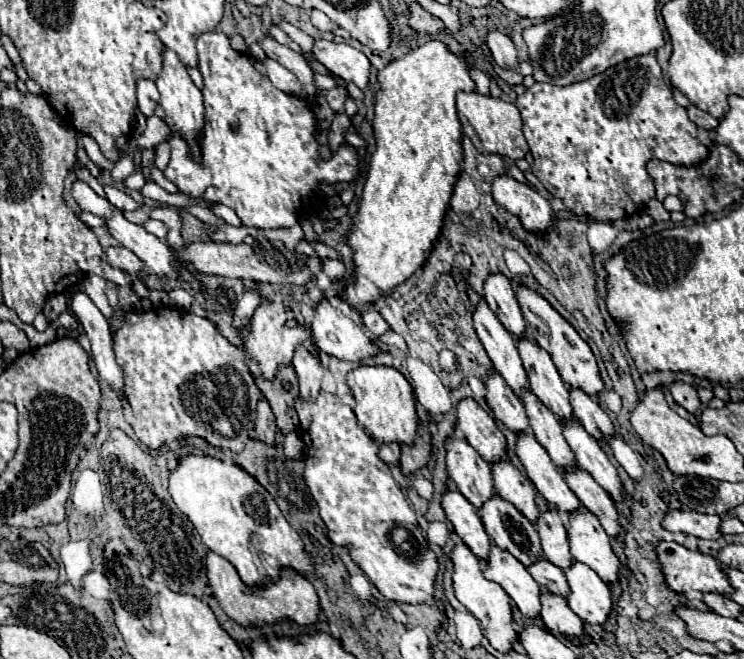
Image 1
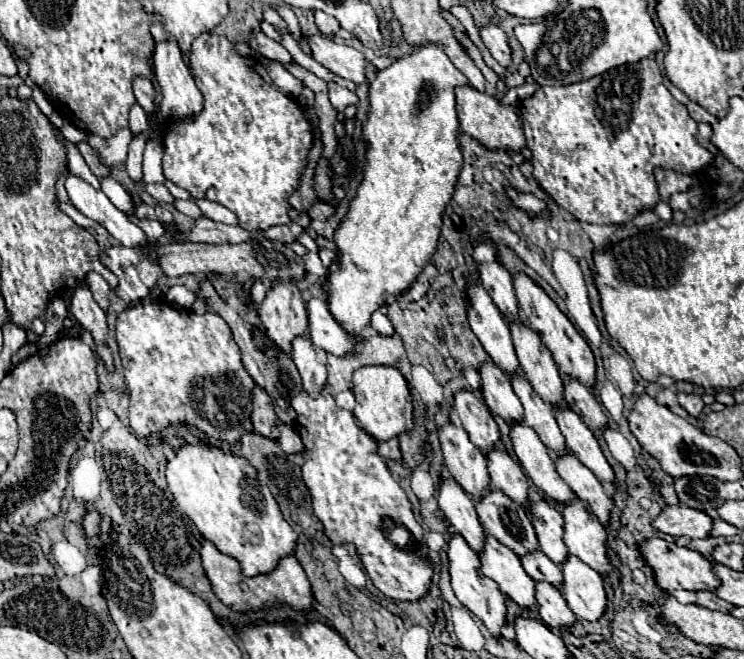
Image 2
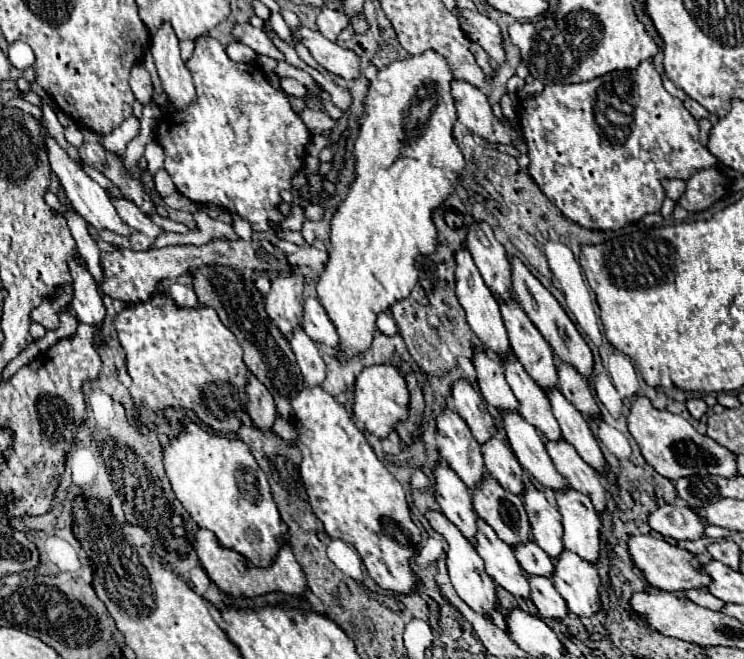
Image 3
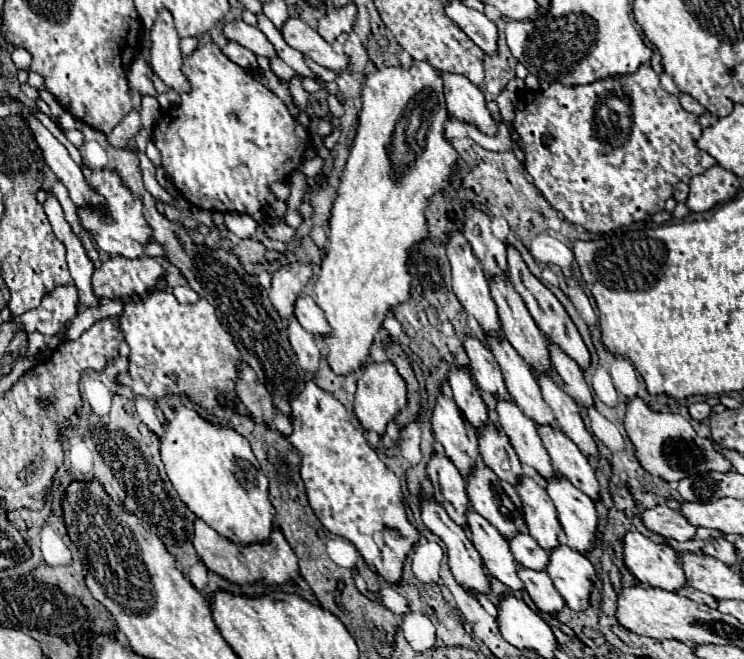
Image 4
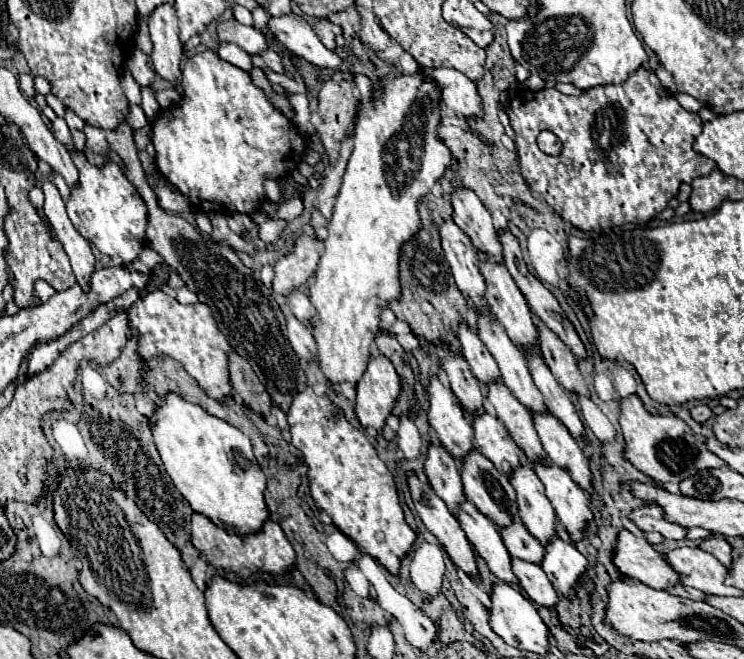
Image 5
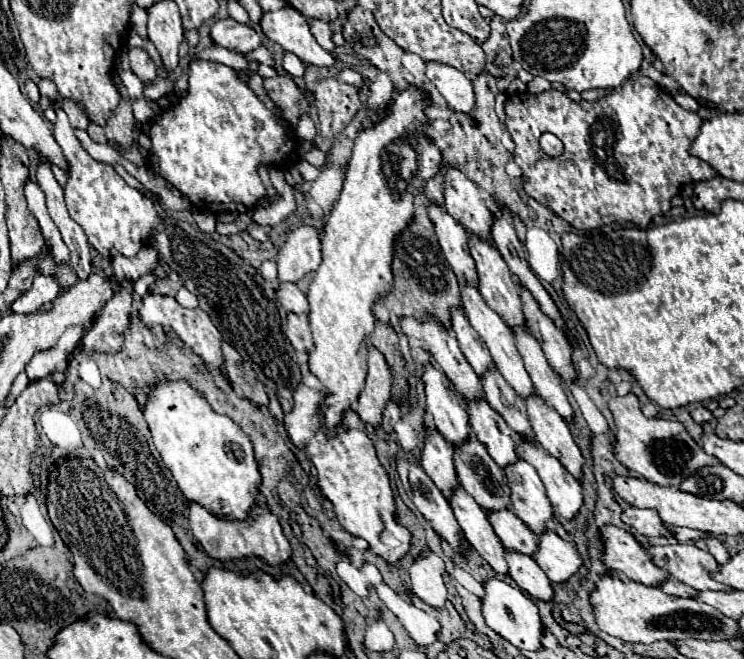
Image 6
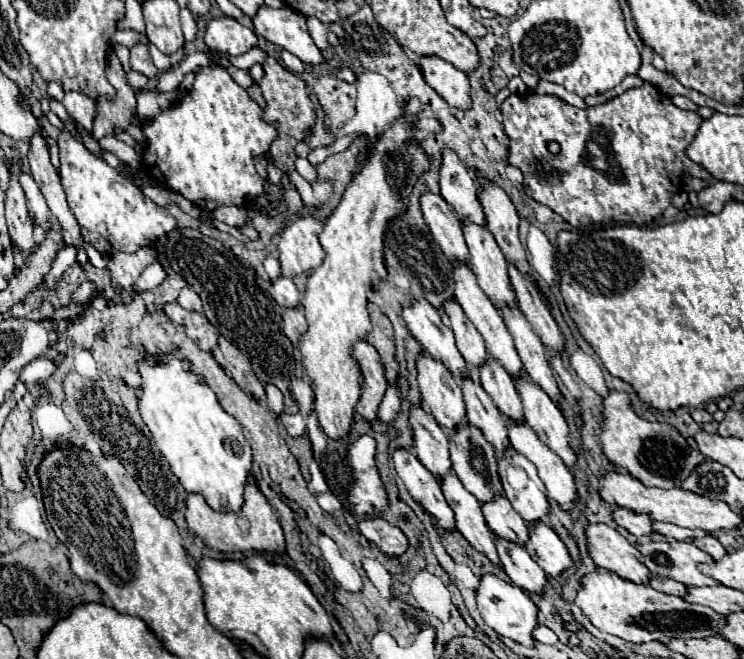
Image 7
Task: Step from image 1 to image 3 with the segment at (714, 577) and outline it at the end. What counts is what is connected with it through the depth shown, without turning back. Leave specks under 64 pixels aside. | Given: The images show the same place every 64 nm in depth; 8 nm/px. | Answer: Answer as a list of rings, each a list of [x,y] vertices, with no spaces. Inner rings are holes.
[[[642,534],[630,536],[628,552],[630,552],[634,566],[642,574],[642,578],[654,588],[660,588],[666,592],[680,592],[688,588],[702,588],[704,584],[708,584],[708,576],[704,576],[702,572],[696,572],[696,564],[700,564],[696,556],[686,550],[680,550],[678,546],[668,544],[666,540],[658,540],[658,538],[642,536]]]

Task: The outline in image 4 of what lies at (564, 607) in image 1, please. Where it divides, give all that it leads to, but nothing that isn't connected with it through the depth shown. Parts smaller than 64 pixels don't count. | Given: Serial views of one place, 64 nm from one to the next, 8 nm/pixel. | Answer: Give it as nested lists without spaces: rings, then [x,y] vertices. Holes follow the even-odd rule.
[[[518,566],[518,576],[524,582],[524,590],[530,594],[538,610],[554,614],[564,606],[564,598],[556,592],[552,580],[548,580],[548,574],[544,570],[538,572],[526,566]]]

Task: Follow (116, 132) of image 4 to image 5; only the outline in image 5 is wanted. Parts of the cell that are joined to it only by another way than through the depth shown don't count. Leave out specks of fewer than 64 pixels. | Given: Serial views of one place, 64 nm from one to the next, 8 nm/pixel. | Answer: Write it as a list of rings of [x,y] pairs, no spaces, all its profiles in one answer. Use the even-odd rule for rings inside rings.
[[[138,104],[130,106],[130,114],[126,116],[126,122],[132,126],[132,130],[138,130],[138,128],[144,128],[144,126],[150,124],[146,114],[144,114],[144,108],[138,106]]]

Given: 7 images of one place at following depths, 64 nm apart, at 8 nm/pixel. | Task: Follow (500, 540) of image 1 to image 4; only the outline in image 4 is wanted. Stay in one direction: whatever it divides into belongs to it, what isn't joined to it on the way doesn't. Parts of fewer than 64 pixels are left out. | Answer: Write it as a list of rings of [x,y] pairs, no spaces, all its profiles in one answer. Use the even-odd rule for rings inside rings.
[[[476,466],[468,476],[466,476],[466,492],[468,492],[468,500],[472,504],[472,508],[484,516],[490,524],[494,524],[498,528],[498,532],[504,538],[512,538],[518,532],[526,532],[526,524],[524,524],[524,514],[522,514],[522,504],[518,498],[518,492],[512,484],[502,482],[490,468],[486,466]]]

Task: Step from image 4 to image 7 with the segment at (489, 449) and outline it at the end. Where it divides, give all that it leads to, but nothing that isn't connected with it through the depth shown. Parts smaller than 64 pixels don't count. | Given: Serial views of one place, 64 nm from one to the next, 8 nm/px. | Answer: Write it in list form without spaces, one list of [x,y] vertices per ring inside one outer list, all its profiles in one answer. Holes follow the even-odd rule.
[[[466,376],[460,380],[460,388],[464,392],[466,416],[470,424],[476,424],[482,430],[484,438],[494,446],[496,456],[504,454],[504,450],[510,446],[506,434],[506,416],[496,408],[480,382]]]

